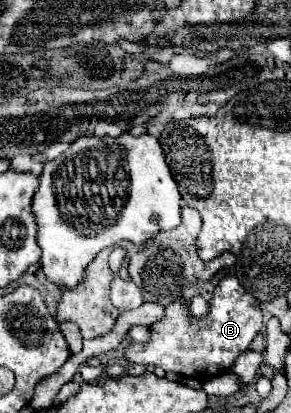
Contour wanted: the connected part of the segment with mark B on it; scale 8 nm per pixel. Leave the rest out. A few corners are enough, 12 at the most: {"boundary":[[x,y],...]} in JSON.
{"boundary":[[237,278],[209,312],[177,300],[125,358],[195,380],[235,366],[263,326]]}

